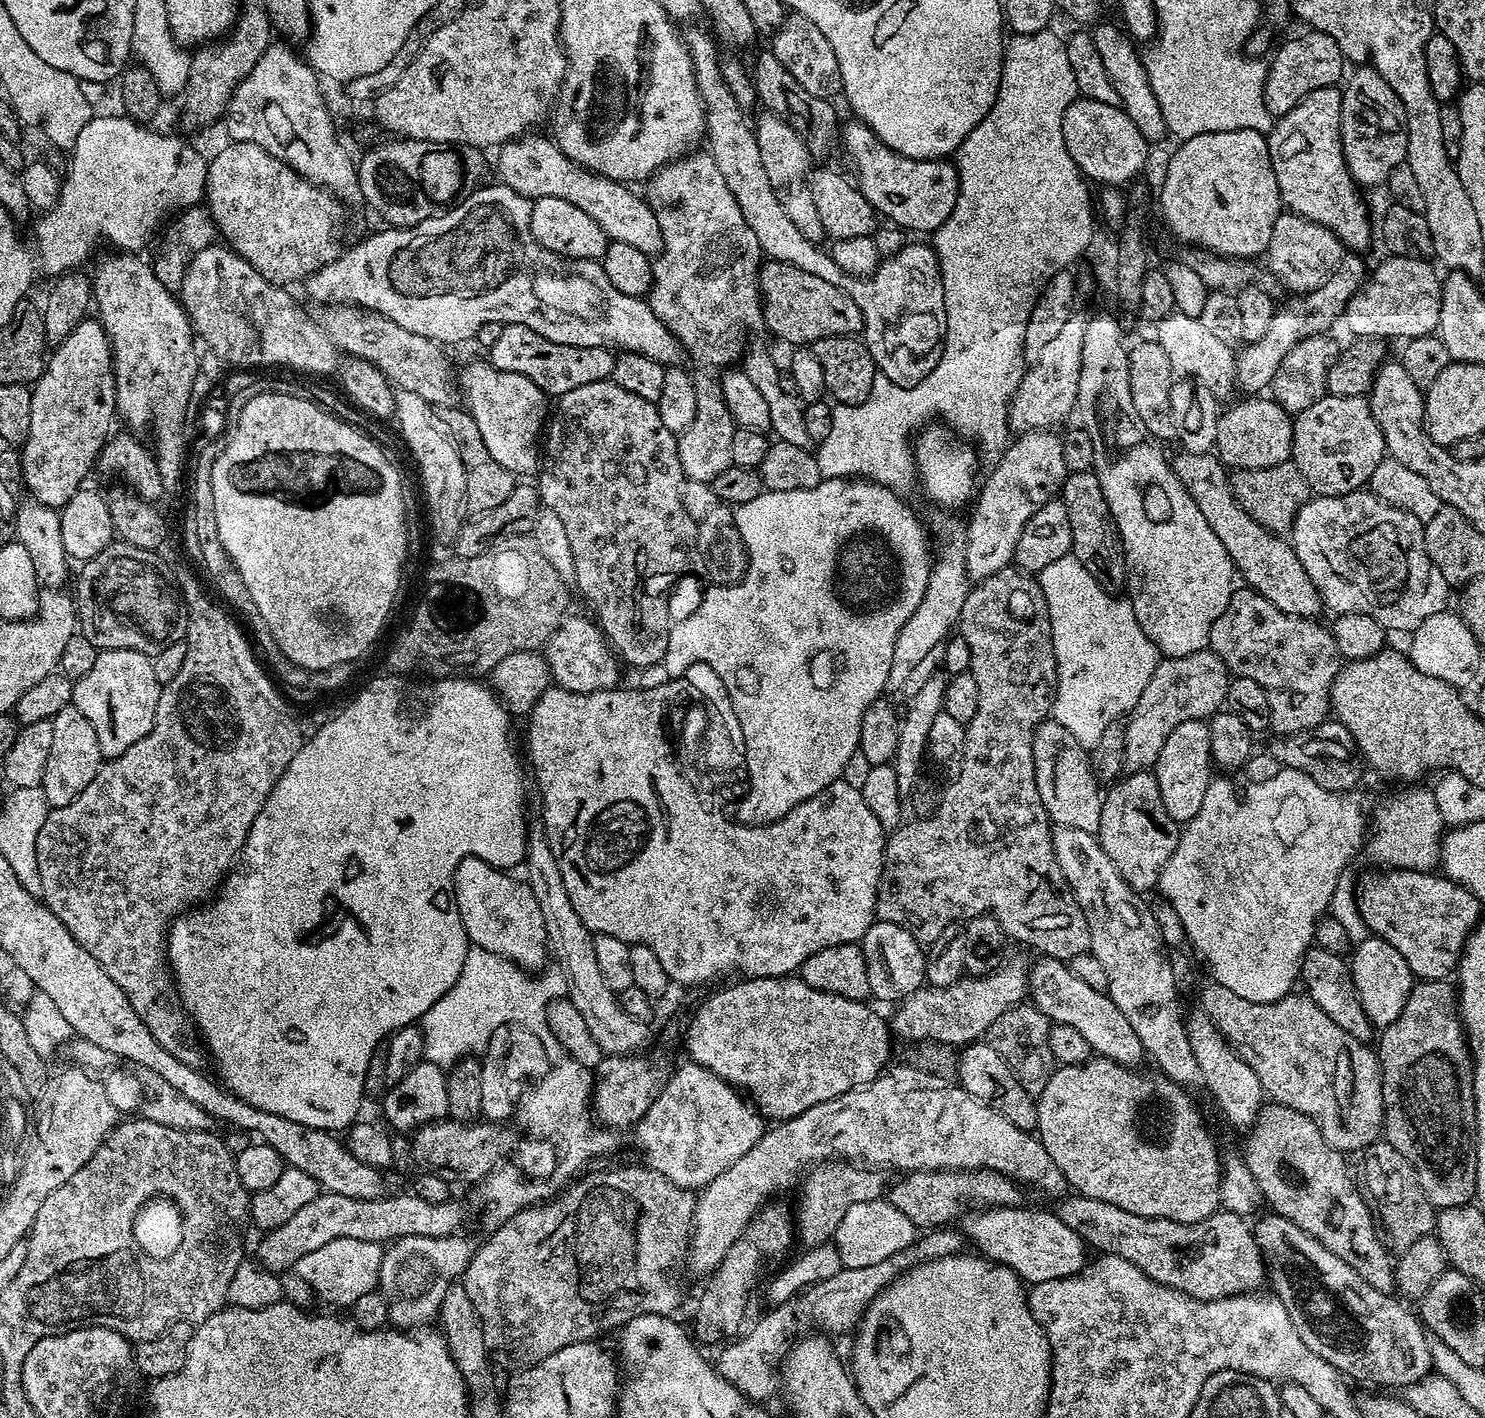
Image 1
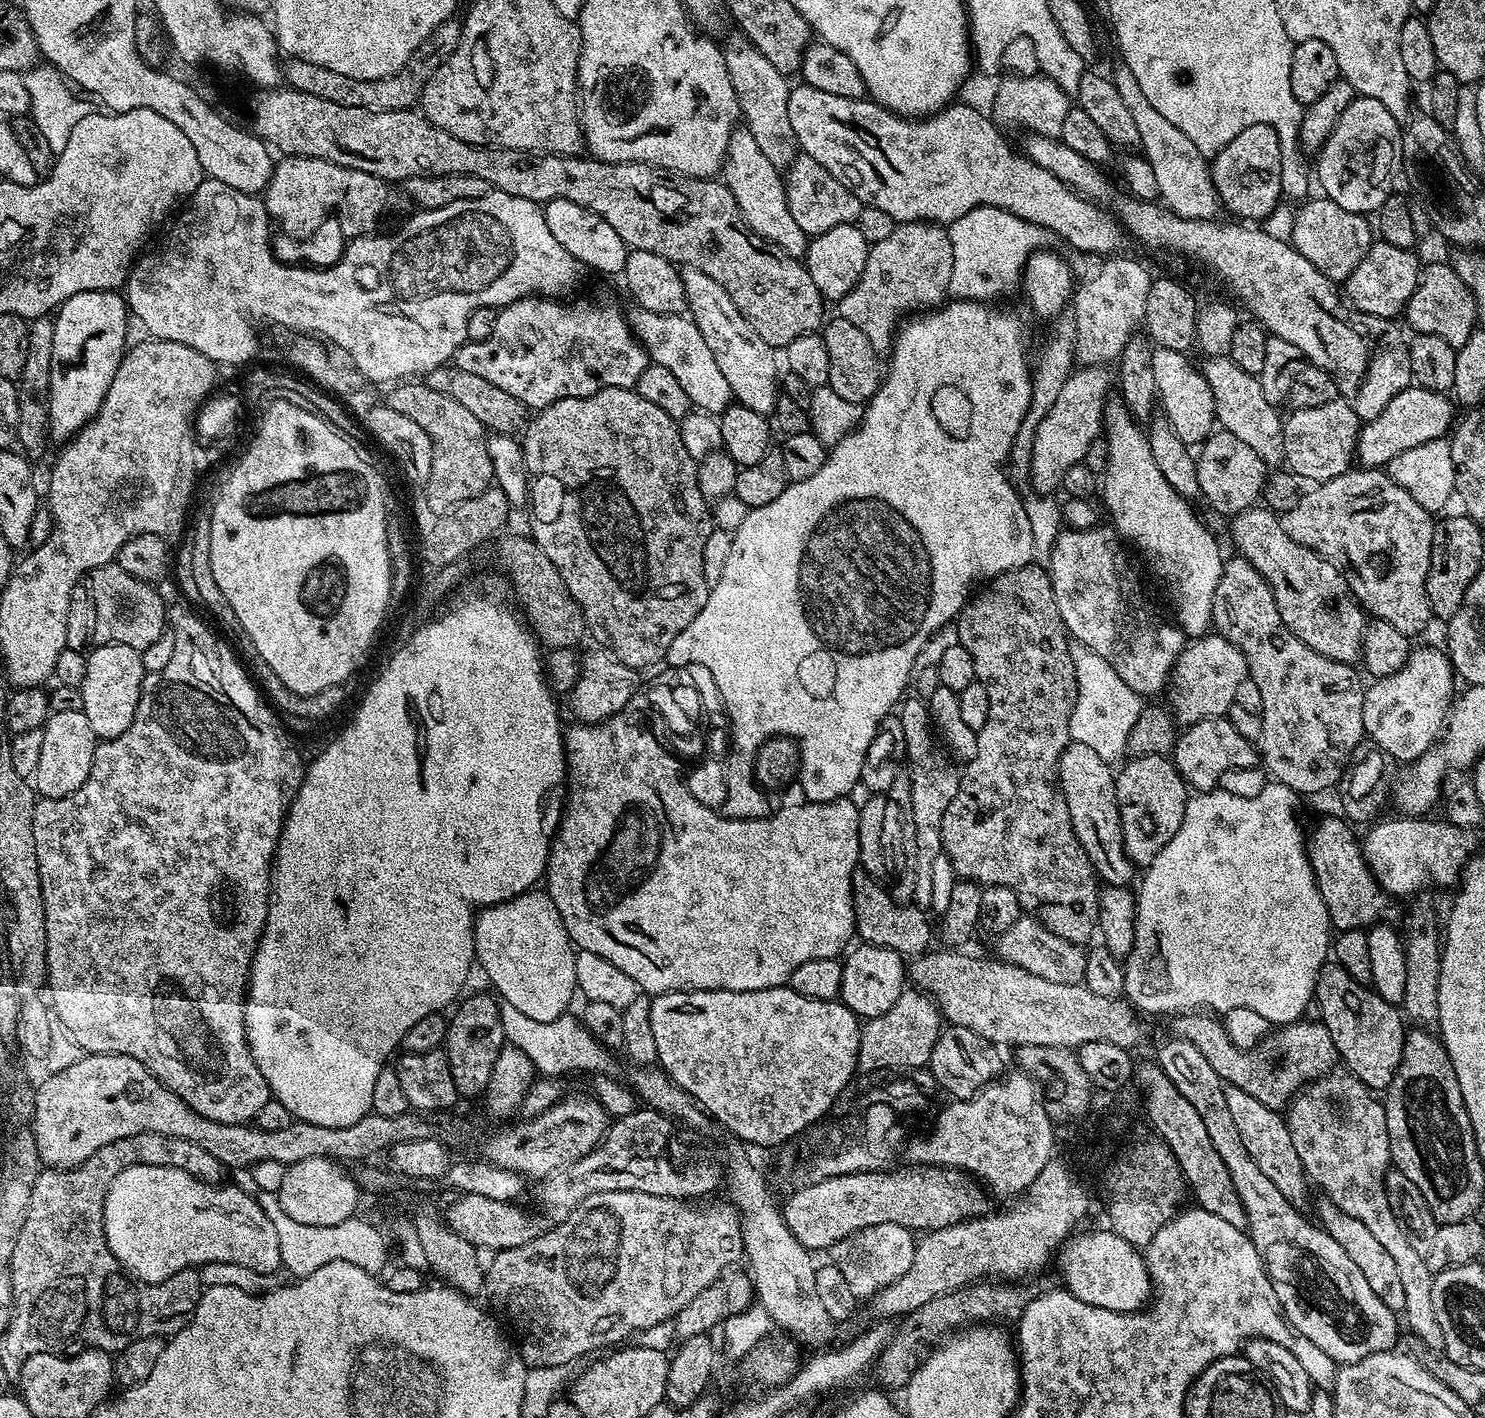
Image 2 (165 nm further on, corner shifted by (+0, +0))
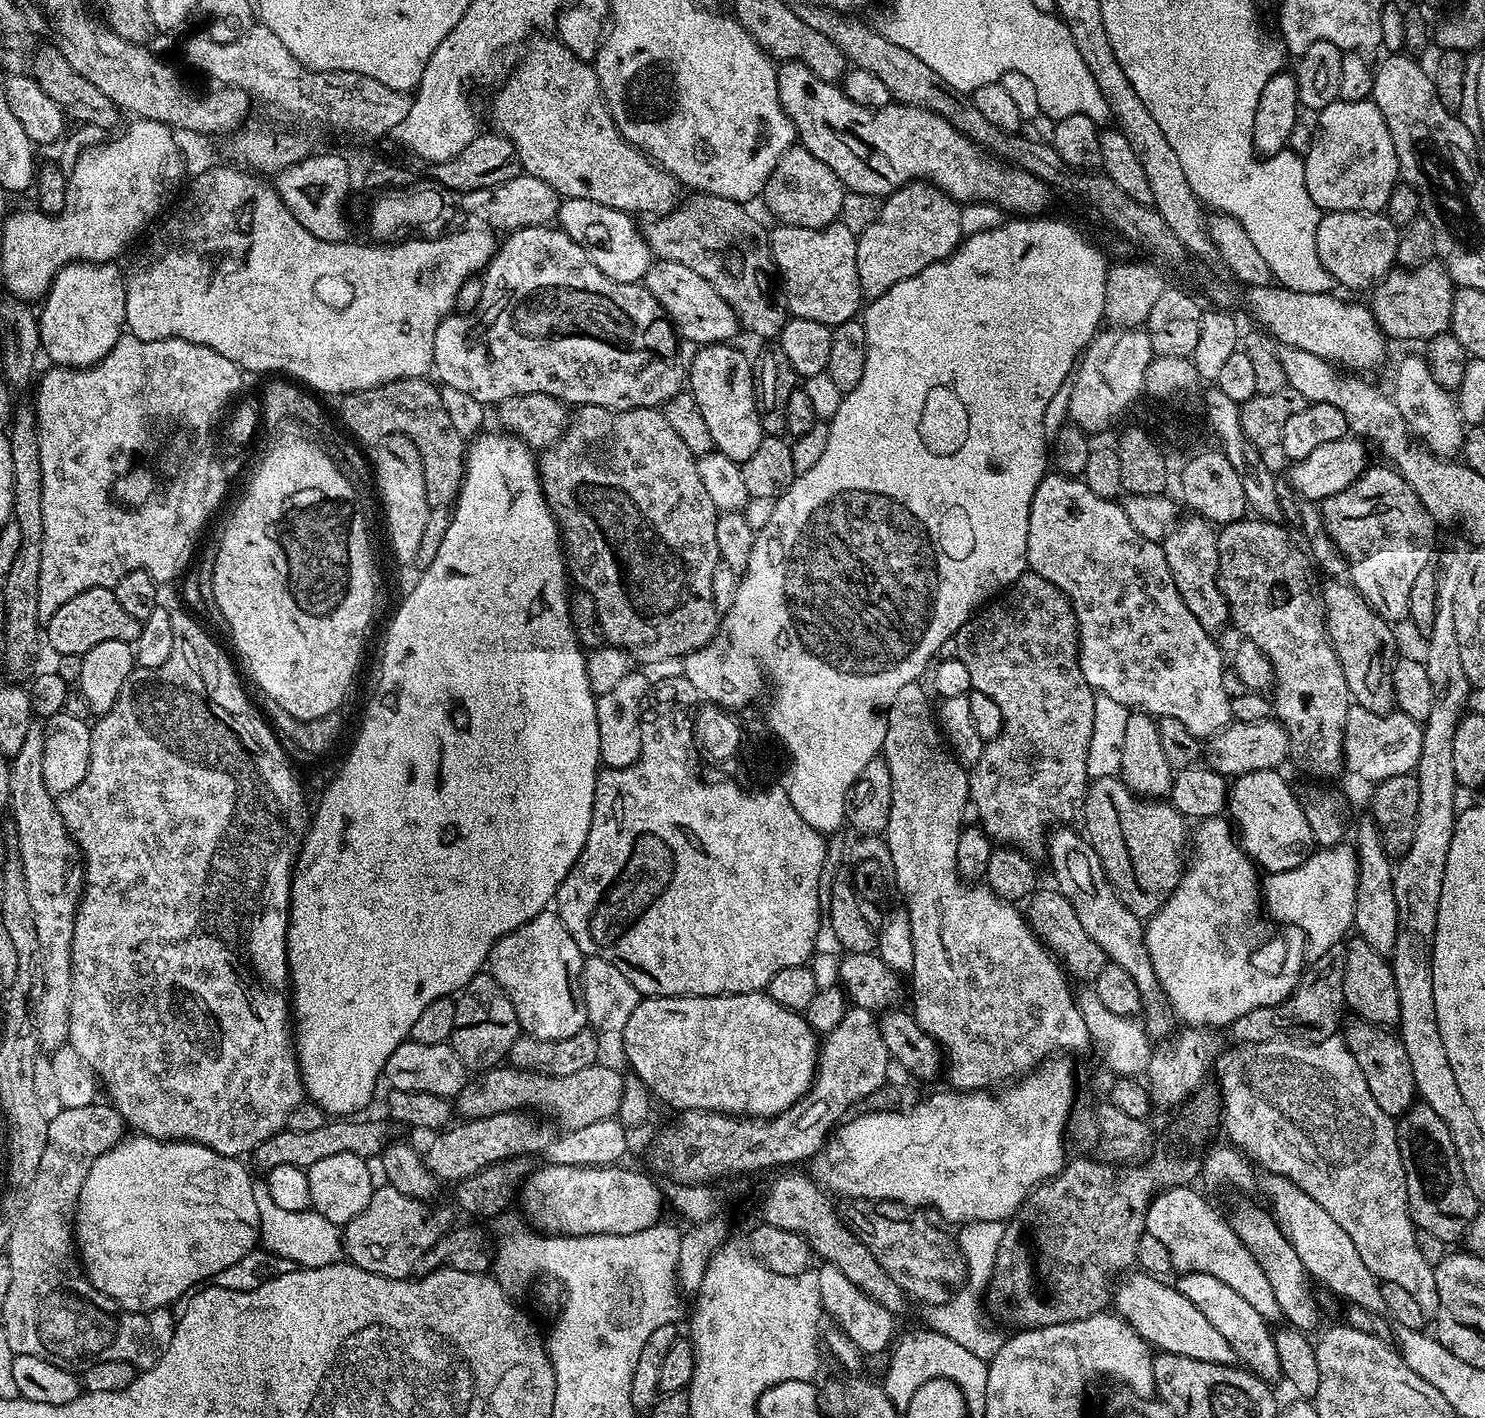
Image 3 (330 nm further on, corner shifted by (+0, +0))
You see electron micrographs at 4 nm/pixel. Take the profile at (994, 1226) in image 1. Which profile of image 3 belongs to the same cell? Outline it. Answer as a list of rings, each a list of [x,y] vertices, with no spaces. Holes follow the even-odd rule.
[[[1132,1270],[1115,1285],[1114,1312],[1126,1321],[1145,1342],[1160,1352],[1169,1352],[1175,1356],[1198,1358],[1198,1362],[1214,1362],[1215,1364],[1237,1363],[1230,1342],[1222,1338],[1222,1333],[1171,1283],[1161,1277],[1151,1276],[1148,1272]]]

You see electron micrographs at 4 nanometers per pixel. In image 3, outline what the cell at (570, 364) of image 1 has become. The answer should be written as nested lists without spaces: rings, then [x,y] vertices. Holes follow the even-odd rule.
[[[541,226],[538,228],[517,228],[509,231],[508,236],[497,247],[496,255],[492,263],[483,273],[484,289],[480,305],[472,312],[459,312],[449,314],[438,326],[434,334],[434,350],[432,351],[432,368],[435,379],[446,387],[453,387],[470,394],[478,402],[485,406],[499,405],[506,398],[514,398],[522,394],[550,394],[554,398],[564,401],[569,406],[581,404],[593,404],[594,406],[606,406],[614,410],[630,410],[631,408],[660,408],[667,400],[674,398],[681,392],[686,384],[686,368],[680,365],[680,356],[676,353],[676,340],[678,333],[671,320],[668,319],[664,308],[650,294],[650,290],[643,283],[627,284],[626,282],[614,282],[614,278],[606,278],[590,262],[586,250],[578,246],[559,226]]]

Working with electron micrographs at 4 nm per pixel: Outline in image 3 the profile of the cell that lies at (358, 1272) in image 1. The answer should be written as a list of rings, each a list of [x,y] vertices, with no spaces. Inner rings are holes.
[[[264,1182],[254,1183],[254,1203],[258,1205],[259,1243],[263,1251],[286,1258],[293,1266],[301,1268],[321,1268],[345,1259],[341,1225],[311,1210],[282,1210],[282,1206],[276,1205],[274,1198],[270,1198],[270,1190]]]

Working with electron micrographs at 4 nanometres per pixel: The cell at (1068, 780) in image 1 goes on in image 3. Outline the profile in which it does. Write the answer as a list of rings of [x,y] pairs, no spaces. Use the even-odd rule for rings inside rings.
[[[1119,775],[1097,776],[1088,785],[1082,801],[1082,820],[1086,838],[1094,846],[1108,880],[1122,898],[1122,902],[1141,918],[1153,916],[1168,901],[1178,886],[1186,867],[1186,853],[1190,848],[1189,821],[1168,802],[1149,802],[1124,785]]]

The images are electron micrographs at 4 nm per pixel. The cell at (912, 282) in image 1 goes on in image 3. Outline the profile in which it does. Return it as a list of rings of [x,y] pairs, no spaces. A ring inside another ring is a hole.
[[[913,182],[903,184],[896,192],[888,193],[881,206],[881,216],[878,226],[872,228],[872,261],[866,264],[866,292],[869,297],[881,296],[890,286],[902,282],[902,278],[910,278],[926,266],[934,262],[944,260],[954,249],[959,246],[965,235],[962,230],[962,218],[960,217],[961,205],[953,200],[939,188],[927,182]]]

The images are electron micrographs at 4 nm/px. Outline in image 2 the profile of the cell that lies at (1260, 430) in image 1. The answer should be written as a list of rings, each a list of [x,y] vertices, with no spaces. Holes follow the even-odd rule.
[[[1216,430],[1204,440],[1200,450],[1196,456],[1200,496],[1218,515],[1231,518],[1253,507],[1261,499],[1270,468],[1241,439],[1232,433]]]

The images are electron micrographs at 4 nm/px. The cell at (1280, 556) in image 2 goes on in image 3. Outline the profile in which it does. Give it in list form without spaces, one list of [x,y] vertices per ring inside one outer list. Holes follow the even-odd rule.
[[[1329,579],[1327,583],[1322,588],[1324,618],[1328,622],[1328,636],[1346,674],[1346,686],[1350,686],[1353,701],[1371,712],[1393,711],[1396,699],[1392,668],[1398,659],[1393,625],[1351,583],[1343,579]]]

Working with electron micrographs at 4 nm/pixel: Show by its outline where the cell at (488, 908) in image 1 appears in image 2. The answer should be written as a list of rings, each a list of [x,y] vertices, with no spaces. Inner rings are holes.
[[[529,890],[501,904],[489,904],[488,907],[479,909],[474,921],[474,946],[476,947],[475,963],[478,965],[479,971],[481,968],[488,975],[489,982],[496,987],[494,989],[495,995],[503,1003],[514,1006],[514,1010],[520,1011],[521,1014],[526,1014],[526,1018],[534,1018],[534,1022],[554,1022],[559,1016],[563,1016],[569,1011],[568,1003],[571,1002],[572,995],[575,997],[578,992],[576,975],[574,974],[577,949],[568,937],[568,931],[562,922],[562,914],[558,914],[558,906],[554,906],[554,898],[550,898],[547,890]]]

